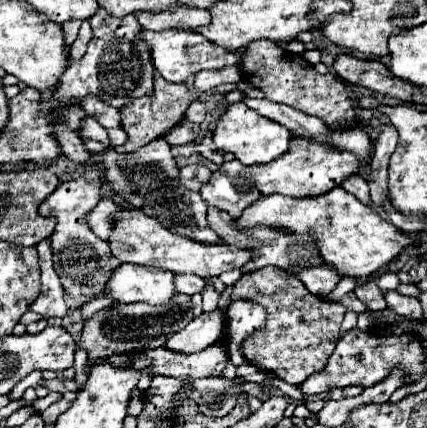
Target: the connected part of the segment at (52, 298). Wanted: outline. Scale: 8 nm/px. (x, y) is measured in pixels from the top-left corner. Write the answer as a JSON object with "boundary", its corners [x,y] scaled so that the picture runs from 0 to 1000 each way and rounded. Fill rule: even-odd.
{"boundary":[[[98,561],[89,570],[91,624],[96,633],[94,692],[75,710],[75,729],[98,734],[103,743],[117,738],[155,738],[155,706],[150,706],[150,673],[141,650],[122,626],[122,593],[117,593],[117,561]]]}

